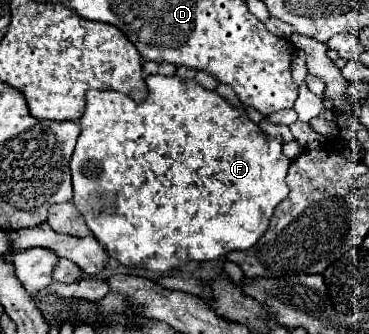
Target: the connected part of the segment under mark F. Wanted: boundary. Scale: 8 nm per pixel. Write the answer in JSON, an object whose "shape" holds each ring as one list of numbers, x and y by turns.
{"shape":[[148,75,145,83,148,87,148,97,142,103,134,105,134,109,132,109,132,99,118,91,92,89,86,93,86,111,80,119,82,131,80,131,72,161,70,161,70,171,72,171,72,183,74,183,72,203,84,215,88,229,92,231,96,241,100,241,100,245,108,251,108,255,118,259,122,265,144,267,144,269,158,271,158,273,168,273,170,269,184,265,188,261,212,261,212,259,224,257,226,253,236,251,236,249,250,249,266,233,276,205,284,197,288,197,286,175,288,175,290,159,282,153,282,139,252,131,256,127,250,125,250,121,242,119,244,113,238,107,230,105,216,91,204,89,200,83,196,83,196,79,182,81,178,75,170,75,170,77]]}

